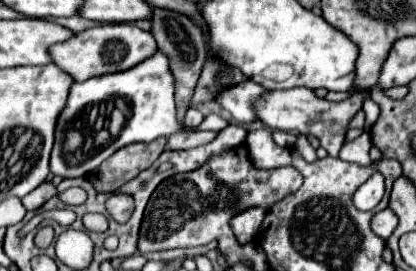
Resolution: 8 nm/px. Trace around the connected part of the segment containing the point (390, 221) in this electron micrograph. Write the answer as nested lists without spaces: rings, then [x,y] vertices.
[[[389,208],[377,212],[377,214],[371,218],[371,230],[373,230],[379,238],[383,238],[383,240],[387,240],[387,238],[393,234],[395,226],[397,226],[397,216],[395,216],[395,212],[389,210]]]

